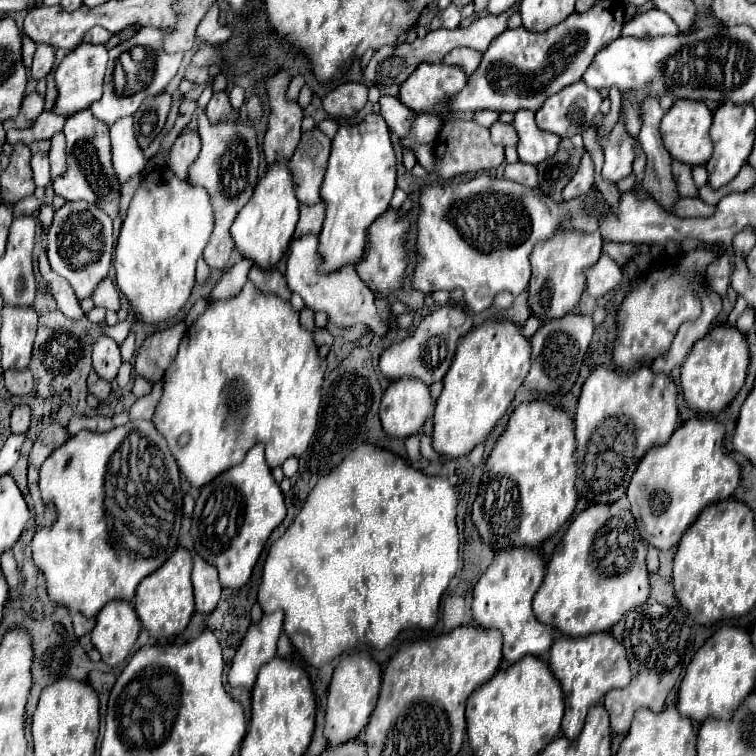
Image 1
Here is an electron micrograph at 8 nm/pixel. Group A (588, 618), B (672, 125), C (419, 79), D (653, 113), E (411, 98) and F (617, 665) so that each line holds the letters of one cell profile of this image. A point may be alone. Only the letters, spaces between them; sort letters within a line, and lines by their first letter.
A
B
C E
D
F

